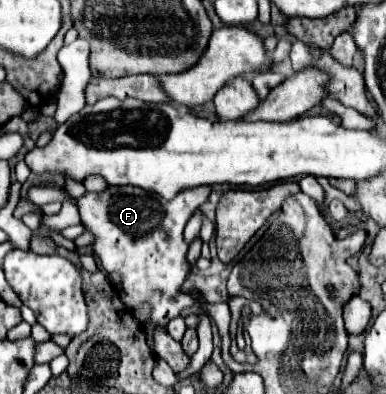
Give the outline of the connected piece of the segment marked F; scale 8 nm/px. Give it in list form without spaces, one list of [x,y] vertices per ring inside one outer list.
[[[130,184],[130,186],[108,186],[102,192],[84,192],[84,196],[80,196],[76,200],[82,224],[94,236],[94,242],[92,242],[94,256],[100,260],[102,268],[108,274],[118,272],[122,278],[122,282],[116,286],[120,300],[128,308],[136,308],[140,304],[150,306],[150,324],[146,326],[146,342],[148,342],[152,356],[156,356],[154,328],[156,326],[164,328],[172,318],[178,318],[184,308],[194,306],[194,298],[190,298],[188,294],[182,292],[182,284],[192,268],[188,262],[188,244],[186,244],[182,232],[184,232],[184,226],[190,220],[190,216],[208,200],[208,196],[210,196],[210,188],[186,188],[186,190],[178,192],[172,200],[164,200],[156,192],[150,192],[150,190]]]

